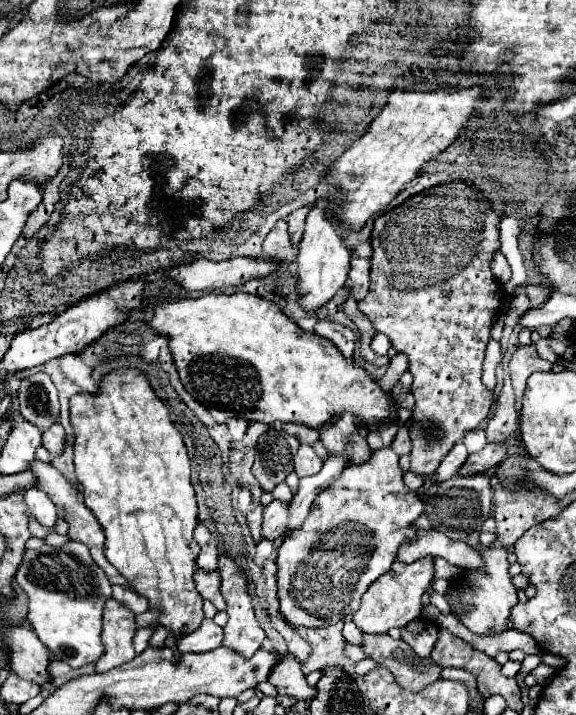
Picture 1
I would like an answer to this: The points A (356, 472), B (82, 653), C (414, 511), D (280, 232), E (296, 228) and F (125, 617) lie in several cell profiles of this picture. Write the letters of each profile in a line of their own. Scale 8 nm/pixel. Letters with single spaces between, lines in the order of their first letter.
A C
B
D
E
F

